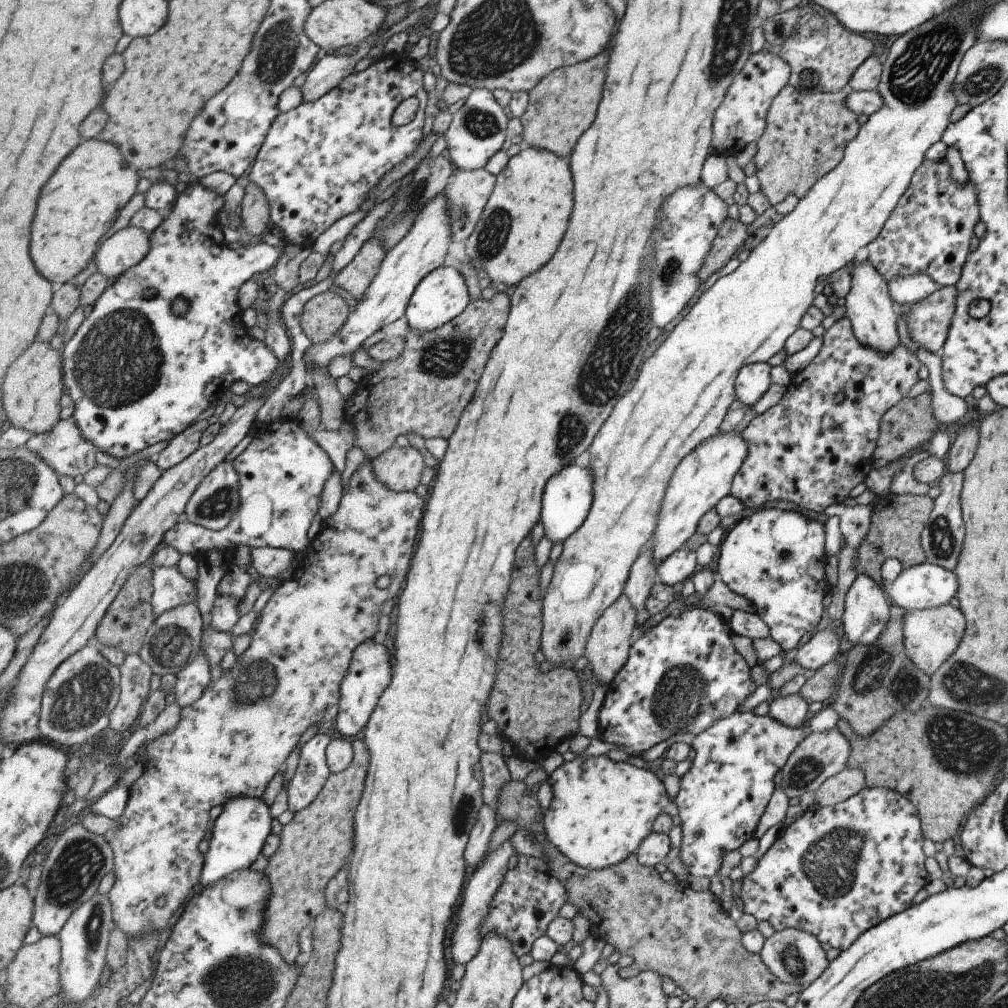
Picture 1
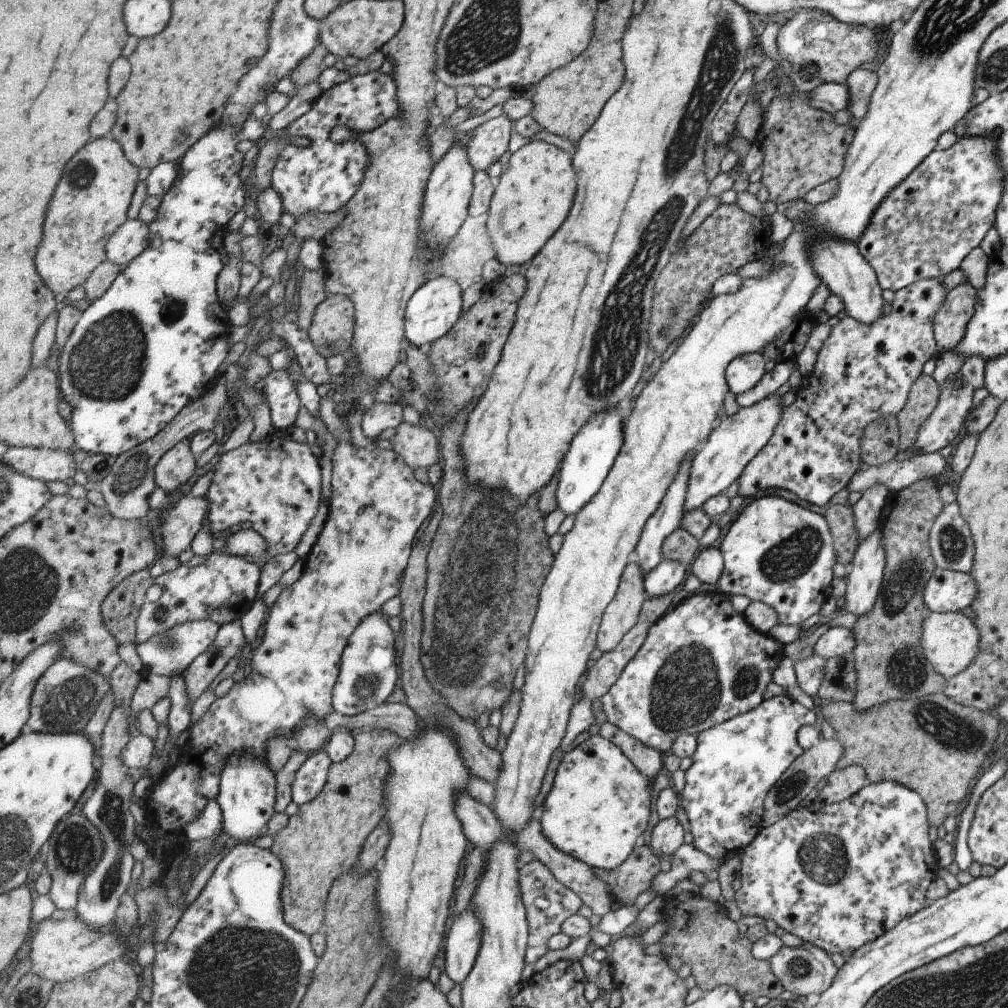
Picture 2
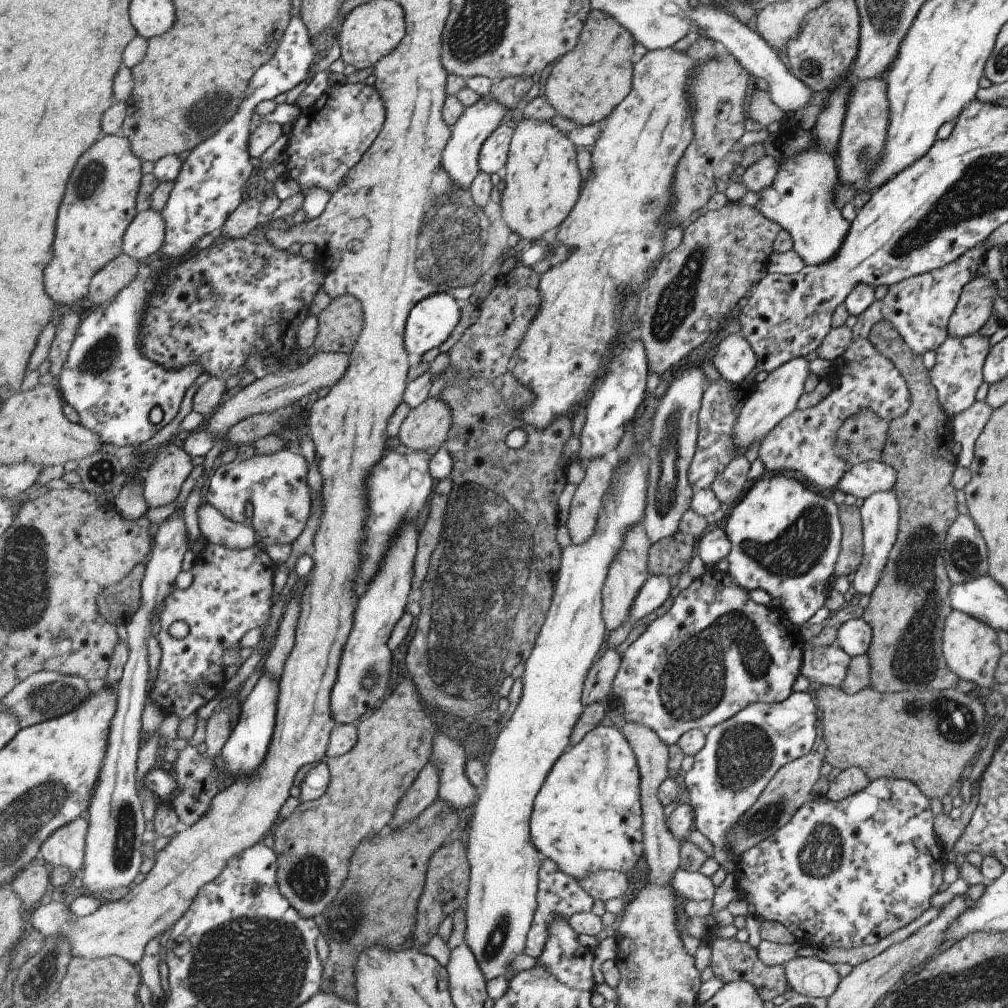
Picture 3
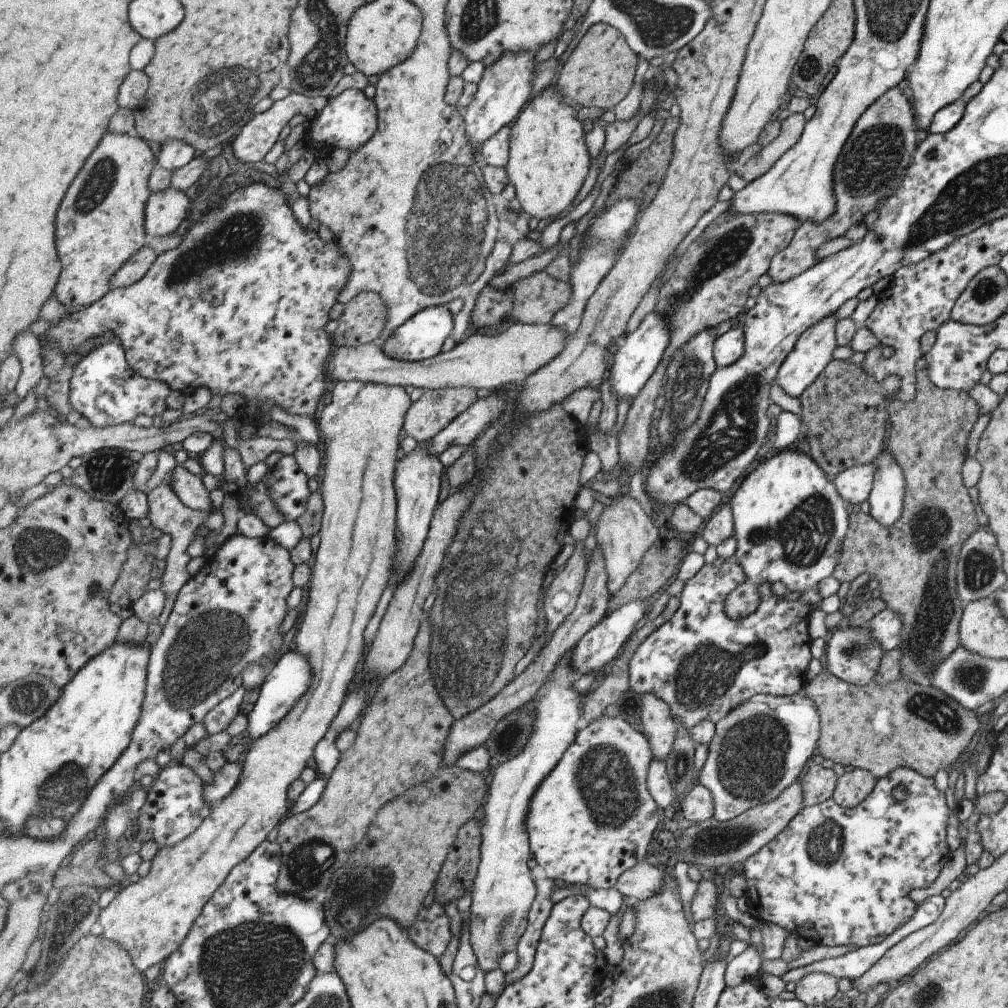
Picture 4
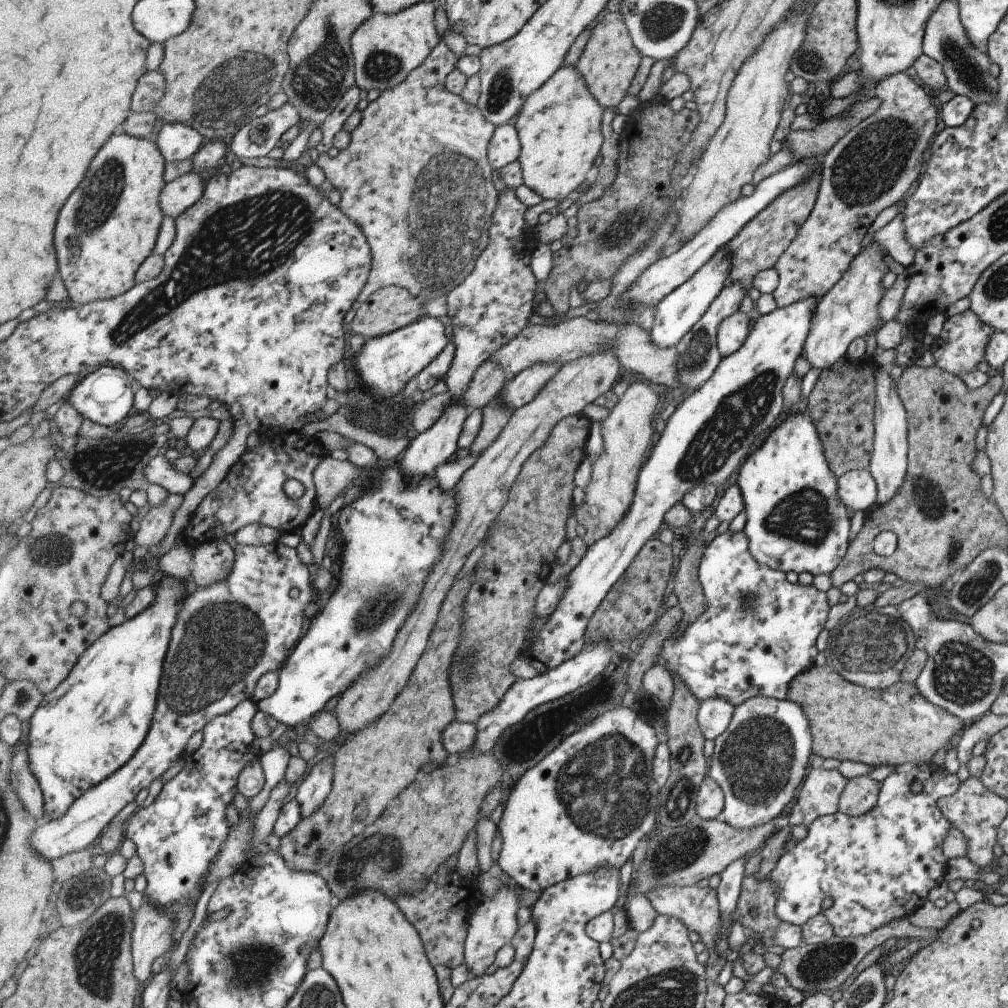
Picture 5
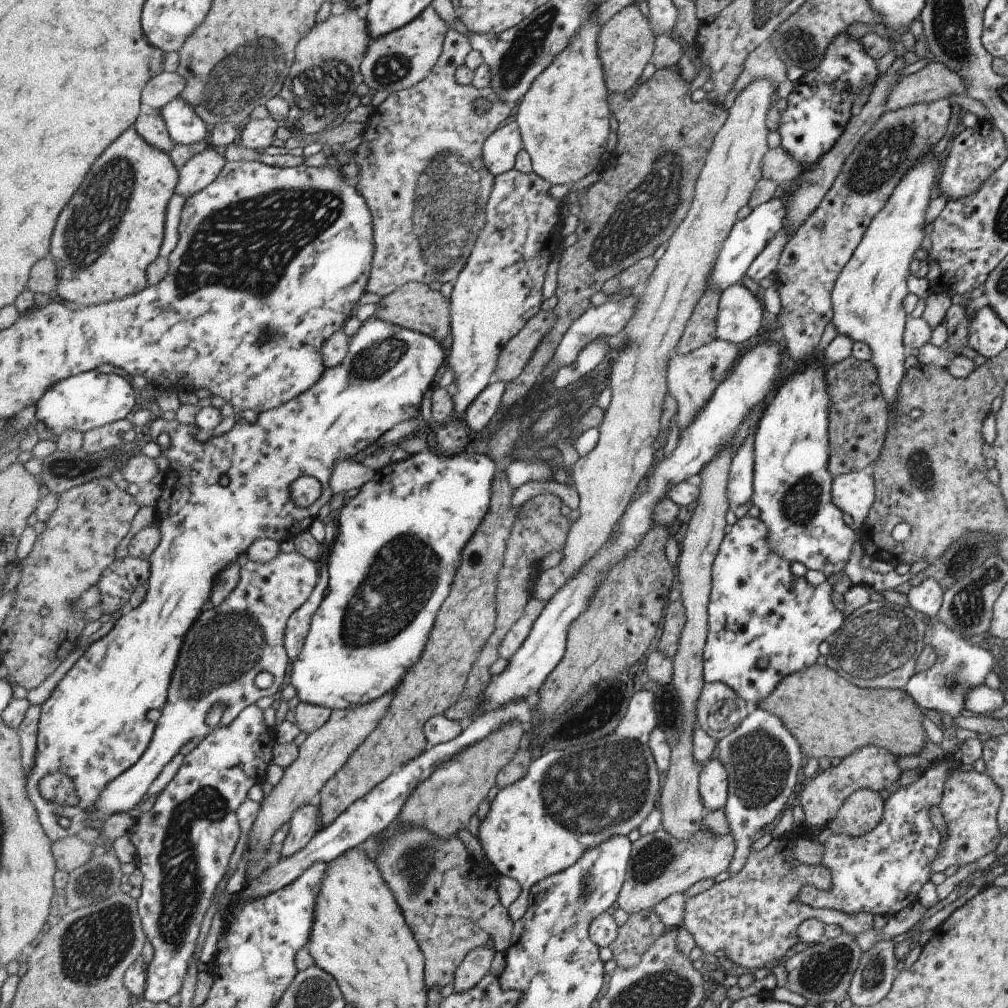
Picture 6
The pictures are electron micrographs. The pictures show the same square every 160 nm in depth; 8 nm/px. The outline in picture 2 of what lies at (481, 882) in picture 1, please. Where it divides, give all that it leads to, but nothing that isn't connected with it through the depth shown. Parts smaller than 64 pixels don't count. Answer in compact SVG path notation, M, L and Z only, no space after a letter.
M474 903L453 924L447 938L447 974L457 989L473 970L482 945L482 924L476 914Z

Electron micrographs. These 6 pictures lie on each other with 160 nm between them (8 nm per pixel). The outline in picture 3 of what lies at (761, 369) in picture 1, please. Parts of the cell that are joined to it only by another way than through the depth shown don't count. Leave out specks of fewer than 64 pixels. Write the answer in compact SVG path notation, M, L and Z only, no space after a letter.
M739 333L725 335L712 354L712 363L719 376L733 384L745 379L756 363L751 345Z

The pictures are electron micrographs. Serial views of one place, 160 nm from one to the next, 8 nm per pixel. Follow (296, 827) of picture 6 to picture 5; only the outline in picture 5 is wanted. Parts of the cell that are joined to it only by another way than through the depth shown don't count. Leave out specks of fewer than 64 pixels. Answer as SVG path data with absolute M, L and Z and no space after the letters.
M333 756L320 760L296 792L296 801L302 807L302 820L314 816L318 808L325 802L334 787Z

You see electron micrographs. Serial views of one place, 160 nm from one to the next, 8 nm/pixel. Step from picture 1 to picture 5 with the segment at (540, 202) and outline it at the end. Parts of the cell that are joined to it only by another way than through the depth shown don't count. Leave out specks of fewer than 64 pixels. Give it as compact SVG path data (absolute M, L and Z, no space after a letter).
M576 63L565 65L556 72L541 88L538 88L528 99L515 118L514 124L520 134L522 153L519 160L524 170L525 185L539 191L545 198L565 198L575 188L579 188L585 180L594 175L593 168L600 159L603 148L603 112L602 104L593 96L592 90Z

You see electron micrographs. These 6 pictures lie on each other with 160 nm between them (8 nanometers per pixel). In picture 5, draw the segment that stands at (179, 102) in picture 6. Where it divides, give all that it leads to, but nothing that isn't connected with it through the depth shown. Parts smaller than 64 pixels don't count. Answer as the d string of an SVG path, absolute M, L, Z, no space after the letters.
M180 122L164 123L156 142L169 163L193 159L204 143L201 131Z

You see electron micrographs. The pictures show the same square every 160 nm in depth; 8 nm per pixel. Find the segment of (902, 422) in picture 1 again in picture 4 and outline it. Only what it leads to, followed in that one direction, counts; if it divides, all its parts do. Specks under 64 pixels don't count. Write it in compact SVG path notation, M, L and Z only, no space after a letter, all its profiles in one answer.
M831 359L821 374L798 396L798 400L807 452L825 474L835 476L849 467L871 463L884 448L889 400L882 393L880 381L867 374L860 365L852 364L847 359Z

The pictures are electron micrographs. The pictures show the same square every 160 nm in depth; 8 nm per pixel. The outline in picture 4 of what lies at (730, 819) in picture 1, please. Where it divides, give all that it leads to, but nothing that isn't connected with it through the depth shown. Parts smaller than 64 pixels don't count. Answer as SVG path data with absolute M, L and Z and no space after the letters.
M801 690L792 695L756 694L733 707L714 724L708 756L700 782L711 793L711 818L728 821L752 809L758 802L772 801L797 780L803 764L811 758L819 734L816 706Z

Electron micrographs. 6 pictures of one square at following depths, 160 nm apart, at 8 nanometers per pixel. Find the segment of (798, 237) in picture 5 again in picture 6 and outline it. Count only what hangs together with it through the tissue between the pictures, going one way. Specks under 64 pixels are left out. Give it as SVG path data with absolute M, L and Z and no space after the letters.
M941 99L887 111L859 139L841 165L833 184L785 243L776 264L780 312L777 321L795 366L814 358L823 328L832 320L831 291L841 269L869 221L881 210L897 181L943 136L950 102Z

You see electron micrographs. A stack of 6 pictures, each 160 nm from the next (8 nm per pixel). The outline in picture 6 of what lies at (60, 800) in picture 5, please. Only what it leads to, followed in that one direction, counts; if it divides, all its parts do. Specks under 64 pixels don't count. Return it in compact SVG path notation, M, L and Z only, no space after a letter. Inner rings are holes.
M371 316L370 319L366 319L360 329L350 339L349 352L344 358L344 361L340 365L326 367L326 371L323 372L321 378L317 380L313 387L308 388L307 391L302 392L301 395L292 398L288 403L282 404L280 407L272 408L262 413L257 414L256 423L249 424L247 420L238 418L234 426L230 431L220 435L211 437L204 434L197 424L192 425L189 423L178 422L177 419L170 420L169 418L157 417L149 426L150 436L157 440L157 436L166 430L170 436L170 447L167 450L162 450L161 456L165 456L169 462L169 469L165 474L165 479L161 484L161 492L157 499L156 509L156 523L162 532L162 539L160 546L156 548L156 551L148 558L150 562L150 577L148 580L148 591L146 599L137 608L133 608L127 613L123 613L117 620L113 628L98 641L91 644L84 654L76 661L76 663L66 672L66 675L61 679L61 682L55 687L51 698L45 702L42 706L42 715L40 720L39 739L36 754L36 761L30 775L27 778L28 791L33 801L33 804L37 807L37 814L39 814L39 822L43 826L43 830L48 833L48 837L54 841L60 838L77 837L85 827L90 824L90 813L92 809L100 802L101 795L108 786L119 776L123 775L125 771L128 771L132 766L135 766L141 757L148 750L153 737L156 732L156 715L164 710L164 706L169 700L169 687L172 686L172 678L176 672L176 666L180 660L180 654L184 648L186 639L188 638L190 631L196 624L196 620L200 618L201 613L210 605L210 599L216 586L216 580L220 573L223 573L230 565L235 563L235 560L246 554L251 548L252 544L257 539L276 539L279 541L291 541L291 538L299 536L302 532L308 531L311 528L311 524L317 520L321 508L325 504L329 504L331 496L334 494L332 486L329 486L327 482L331 482L333 478L333 472L335 472L335 460L339 463L339 460L349 460L349 458L355 458L359 452L363 452L365 448L369 448L377 438L381 438L387 430L391 430L393 426L397 426L399 422L405 422L405 420L419 420L421 408L421 402L425 398L425 392L431 390L431 384L439 372L439 368L443 366L447 354L445 349L441 345L441 342L425 333L414 331L413 329L406 329L389 321L380 319L379 317ZM227 475L230 478L230 483L222 485L220 481L222 477ZM301 477L313 477L325 482L324 493L321 498L314 502L311 506L301 508L297 506L297 503L292 497L291 487L296 480ZM47 773L67 773L73 782L76 784L77 794L80 798L79 804L74 807L57 807L55 804L51 804L46 798L43 798L40 791L39 781Z

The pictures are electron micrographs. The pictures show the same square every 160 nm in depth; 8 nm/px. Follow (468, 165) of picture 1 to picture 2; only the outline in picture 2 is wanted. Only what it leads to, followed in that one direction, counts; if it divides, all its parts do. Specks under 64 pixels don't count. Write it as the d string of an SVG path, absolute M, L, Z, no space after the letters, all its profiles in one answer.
M507 114L478 126L467 136L469 160L477 171L488 171L509 148L514 121Z

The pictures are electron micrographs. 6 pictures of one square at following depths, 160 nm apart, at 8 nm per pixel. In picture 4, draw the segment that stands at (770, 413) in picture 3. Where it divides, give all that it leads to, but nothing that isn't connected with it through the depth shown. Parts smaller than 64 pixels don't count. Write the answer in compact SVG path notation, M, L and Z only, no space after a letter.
M836 311L824 316L824 319L818 320L815 324L803 331L793 345L792 351L783 359L778 368L777 382L782 391L793 398L798 396L821 374L821 371L829 364L832 359L831 354L838 346L836 343L835 327L839 322Z

